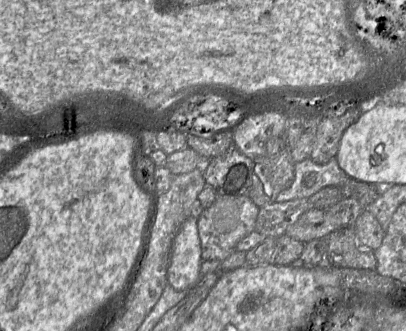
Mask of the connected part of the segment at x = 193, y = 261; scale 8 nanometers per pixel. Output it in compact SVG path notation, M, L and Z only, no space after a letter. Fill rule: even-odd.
M190 216L174 238L169 266L168 283L178 291L188 291L201 279L201 242L197 219Z

